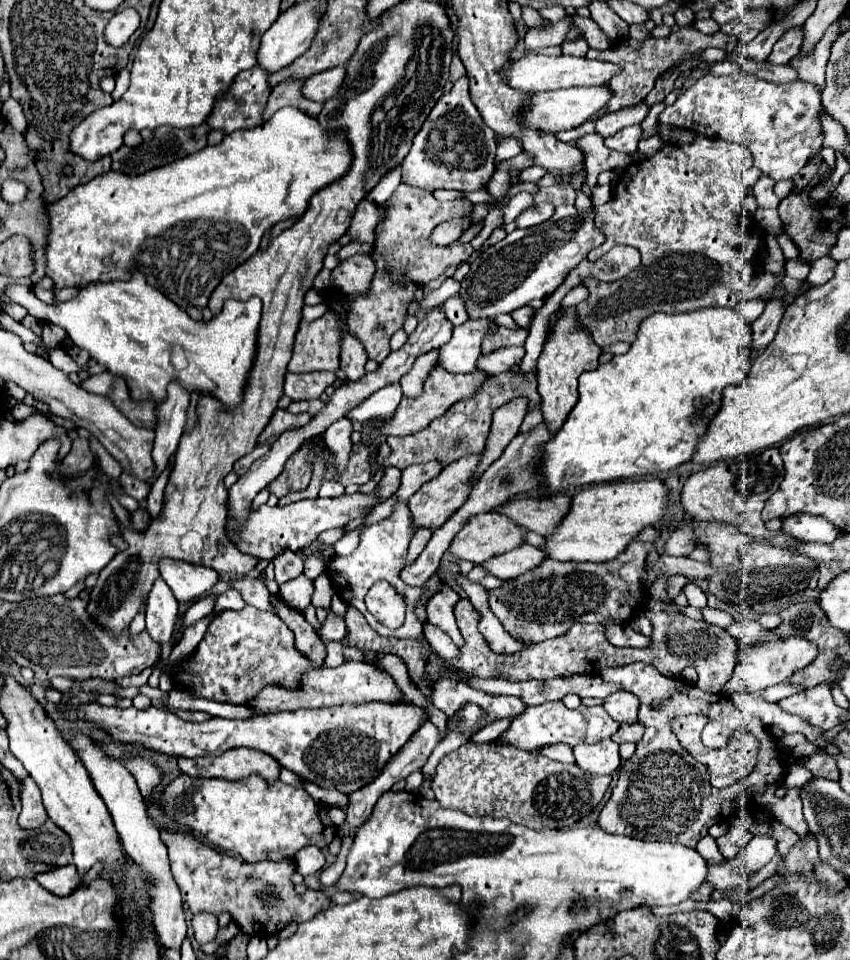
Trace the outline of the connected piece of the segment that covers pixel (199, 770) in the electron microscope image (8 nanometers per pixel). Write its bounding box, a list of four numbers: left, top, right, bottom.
[179,748,281,784]

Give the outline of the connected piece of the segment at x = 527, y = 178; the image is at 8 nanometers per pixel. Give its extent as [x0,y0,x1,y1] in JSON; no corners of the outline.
[519,166,545,182]

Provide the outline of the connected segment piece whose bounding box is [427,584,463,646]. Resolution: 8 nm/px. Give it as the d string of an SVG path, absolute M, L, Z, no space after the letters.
M445 584L443 590L437 592L433 596L433 600L429 600L429 604L427 604L427 622L441 628L443 632L447 632L457 646L463 646L463 638L457 630L455 616L453 616L453 608L455 608L457 600L459 600L459 594L455 592L455 588Z

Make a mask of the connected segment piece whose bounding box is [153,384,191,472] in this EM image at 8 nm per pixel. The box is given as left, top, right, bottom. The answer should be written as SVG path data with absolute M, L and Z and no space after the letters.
M171 384L167 390L165 404L161 404L163 424L155 428L155 448L153 448L153 460L157 470L161 472L167 466L167 460L171 454L175 454L179 438L183 434L185 426L185 412L189 408L189 394L177 384Z

